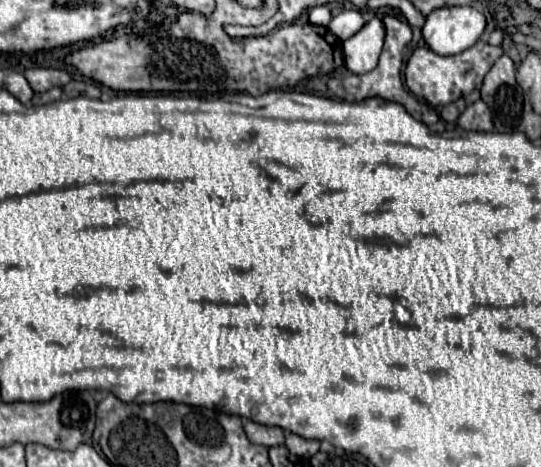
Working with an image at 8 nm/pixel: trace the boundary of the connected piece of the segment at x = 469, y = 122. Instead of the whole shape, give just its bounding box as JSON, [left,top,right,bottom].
[458,100,492,132]

